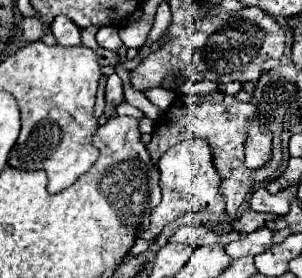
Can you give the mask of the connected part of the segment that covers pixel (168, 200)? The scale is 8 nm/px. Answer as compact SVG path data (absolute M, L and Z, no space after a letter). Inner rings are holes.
M190 139L184 143L178 143L170 147L158 161L160 169L160 189L162 189L162 201L152 211L150 227L142 233L144 239L154 239L160 235L166 223L174 221L178 215L188 211L224 211L224 197L220 195L222 175L216 171L212 163L212 145L206 139Z

